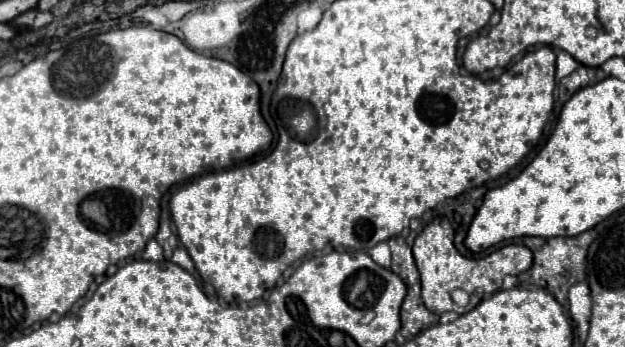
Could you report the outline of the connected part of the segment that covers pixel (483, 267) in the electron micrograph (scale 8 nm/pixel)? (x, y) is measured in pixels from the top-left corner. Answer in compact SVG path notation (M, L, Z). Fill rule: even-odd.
M438 216L416 236L414 246L412 246L412 254L414 254L416 266L418 266L420 278L422 278L422 302L430 312L442 314L442 312L454 310L458 314L466 314L468 310L472 310L474 306L480 304L484 294L494 294L494 292L502 290L504 276L522 274L532 266L530 248L518 246L518 244L508 244L484 258L466 258L454 248L454 235L455 232L450 222L444 216ZM456 288L462 288L464 292L468 292L468 296L470 296L468 306L460 308L454 304L450 292Z

